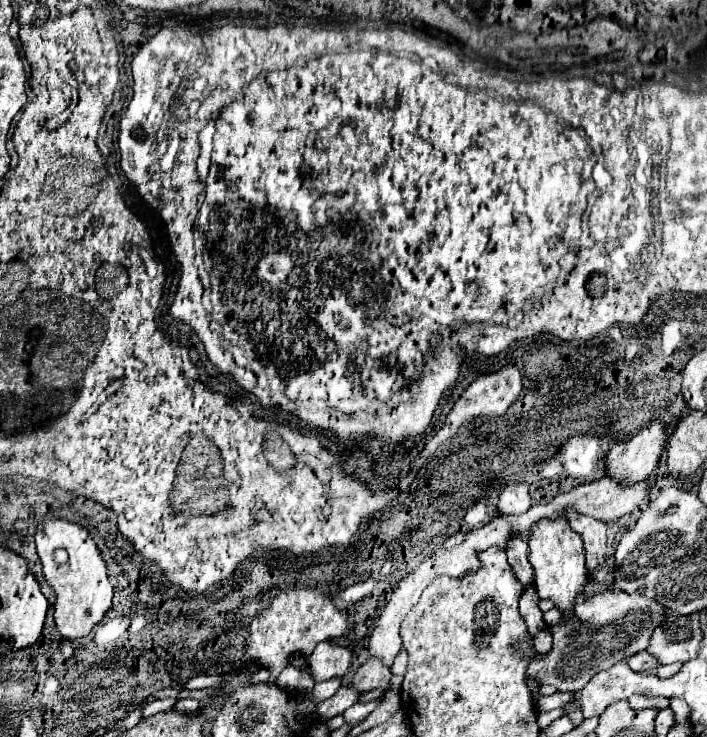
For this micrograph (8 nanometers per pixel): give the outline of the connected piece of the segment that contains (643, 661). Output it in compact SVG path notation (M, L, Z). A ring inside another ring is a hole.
M638 652L638 654L630 656L626 662L634 672L640 674L652 673L660 667L658 660L654 660L654 656L650 656L648 652Z

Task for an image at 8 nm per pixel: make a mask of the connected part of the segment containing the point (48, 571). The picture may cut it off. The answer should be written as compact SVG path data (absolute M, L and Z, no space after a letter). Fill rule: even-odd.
M44 516L44 520L36 528L36 548L38 556L42 560L44 578L52 588L56 590L56 628L62 638L76 640L90 634L96 622L102 620L102 616L112 606L112 584L108 580L108 568L106 562L92 540L86 526L64 520L60 516ZM64 548L68 552L68 562L58 566L54 562L54 550Z

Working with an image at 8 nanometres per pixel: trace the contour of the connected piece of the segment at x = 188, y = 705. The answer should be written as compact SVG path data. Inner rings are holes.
M185 698L177 700L177 703L173 707L172 711L177 713L192 713L200 707L199 701L196 699Z

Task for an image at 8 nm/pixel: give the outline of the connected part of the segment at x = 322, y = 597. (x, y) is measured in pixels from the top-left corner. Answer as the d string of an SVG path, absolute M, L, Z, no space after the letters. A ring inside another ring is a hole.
M290 588L270 598L268 606L262 612L258 612L258 616L254 616L252 624L248 626L244 654L248 660L258 662L266 670L270 670L268 686L274 686L280 672L286 666L290 666L290 658L294 654L310 658L316 644L342 638L346 626L348 626L346 612L340 610L328 594L314 588Z

